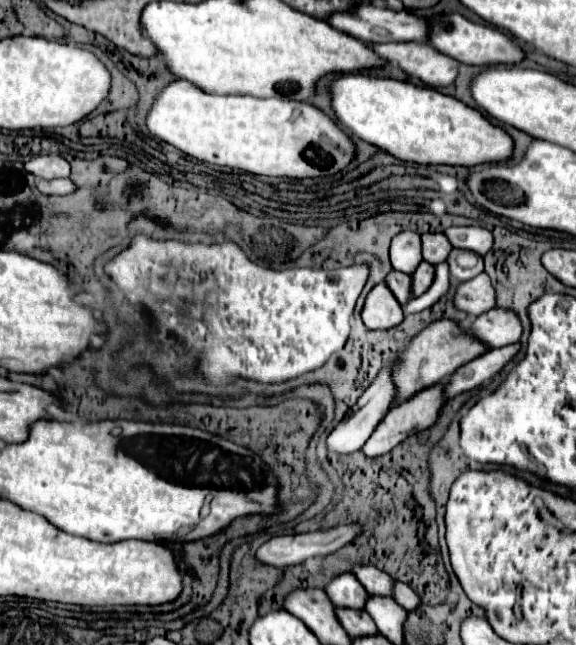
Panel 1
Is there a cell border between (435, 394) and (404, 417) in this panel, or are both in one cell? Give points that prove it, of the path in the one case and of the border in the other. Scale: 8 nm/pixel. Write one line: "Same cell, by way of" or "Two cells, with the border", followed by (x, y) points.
Same cell, by way of (417, 407)

